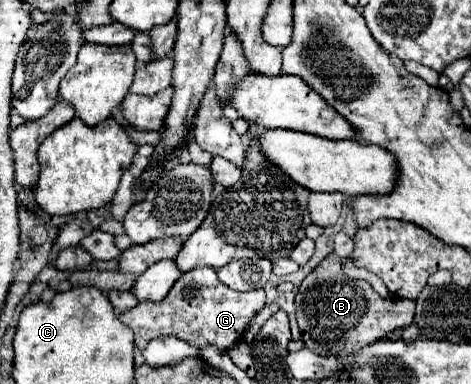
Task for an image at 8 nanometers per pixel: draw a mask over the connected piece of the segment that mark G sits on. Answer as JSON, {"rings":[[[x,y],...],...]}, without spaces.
{"rings":[[[199,267],[183,273],[163,301],[139,303],[131,311],[121,313],[119,321],[133,329],[135,349],[139,351],[143,351],[151,339],[163,335],[175,335],[197,349],[217,347],[219,351],[229,351],[243,339],[249,323],[257,315],[257,293],[261,293],[261,289],[249,293],[233,291],[219,281],[215,269]]]}

